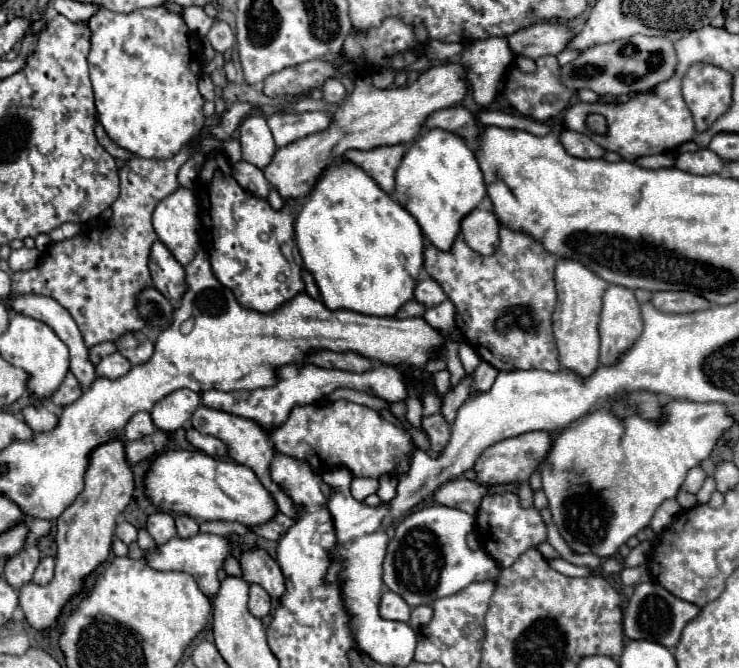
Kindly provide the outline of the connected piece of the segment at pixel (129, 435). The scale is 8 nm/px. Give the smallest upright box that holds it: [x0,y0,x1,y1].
[124,411,156,441]

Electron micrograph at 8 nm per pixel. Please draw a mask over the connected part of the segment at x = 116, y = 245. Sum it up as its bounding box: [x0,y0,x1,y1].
[12,145,194,347]

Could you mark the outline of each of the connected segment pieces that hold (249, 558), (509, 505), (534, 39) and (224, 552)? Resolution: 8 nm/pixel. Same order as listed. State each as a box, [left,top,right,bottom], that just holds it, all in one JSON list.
[[240,549,286,599],[474,491,546,567],[508,23,574,59],[144,533,236,597]]

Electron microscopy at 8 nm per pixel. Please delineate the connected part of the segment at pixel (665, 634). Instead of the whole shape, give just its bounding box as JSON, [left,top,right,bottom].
[624,581,698,649]

